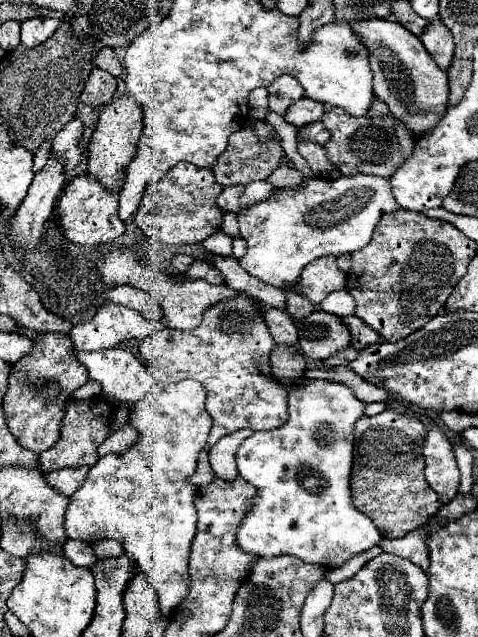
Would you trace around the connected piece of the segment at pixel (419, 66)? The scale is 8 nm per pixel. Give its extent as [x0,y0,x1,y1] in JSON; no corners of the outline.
[350,18,448,136]

